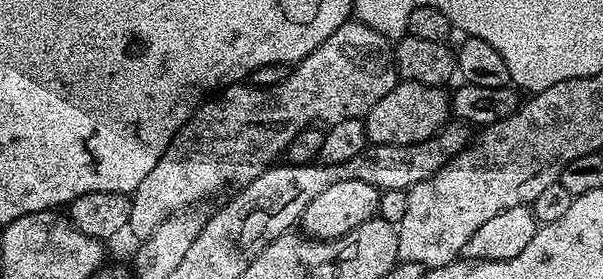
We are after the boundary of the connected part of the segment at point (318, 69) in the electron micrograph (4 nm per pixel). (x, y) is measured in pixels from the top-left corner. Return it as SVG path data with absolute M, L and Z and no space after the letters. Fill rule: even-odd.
M350 18L322 46L318 46L305 60L300 61L289 71L287 78L273 88L258 88L248 82L230 84L217 91L211 98L196 109L193 116L180 127L178 134L168 144L168 148L176 148L176 162L164 162L168 158L165 152L158 158L158 166L142 178L134 195L131 197L132 213L128 219L128 228L137 238L149 236L168 216L179 212L181 208L199 205L200 200L208 200L216 196L227 184L237 180L243 186L258 178L264 169L277 159L276 155L287 149L289 142L302 130L313 126L337 124L346 118L359 120L367 117L371 108L398 83L393 56L393 45L378 30Z

